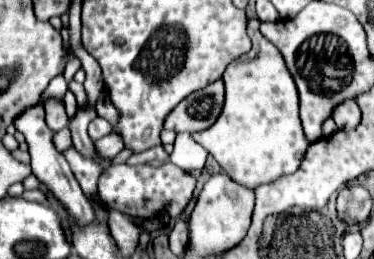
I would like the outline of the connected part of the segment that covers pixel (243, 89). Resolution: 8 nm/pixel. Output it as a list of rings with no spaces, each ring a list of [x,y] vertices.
[[[248,20],[252,50],[228,64],[222,76],[226,86],[222,114],[208,130],[192,134],[192,138],[220,164],[222,174],[230,176],[244,188],[258,188],[278,180],[282,174],[292,174],[300,166],[308,148],[298,116],[296,84],[278,48],[264,40],[258,28],[258,20]]]

